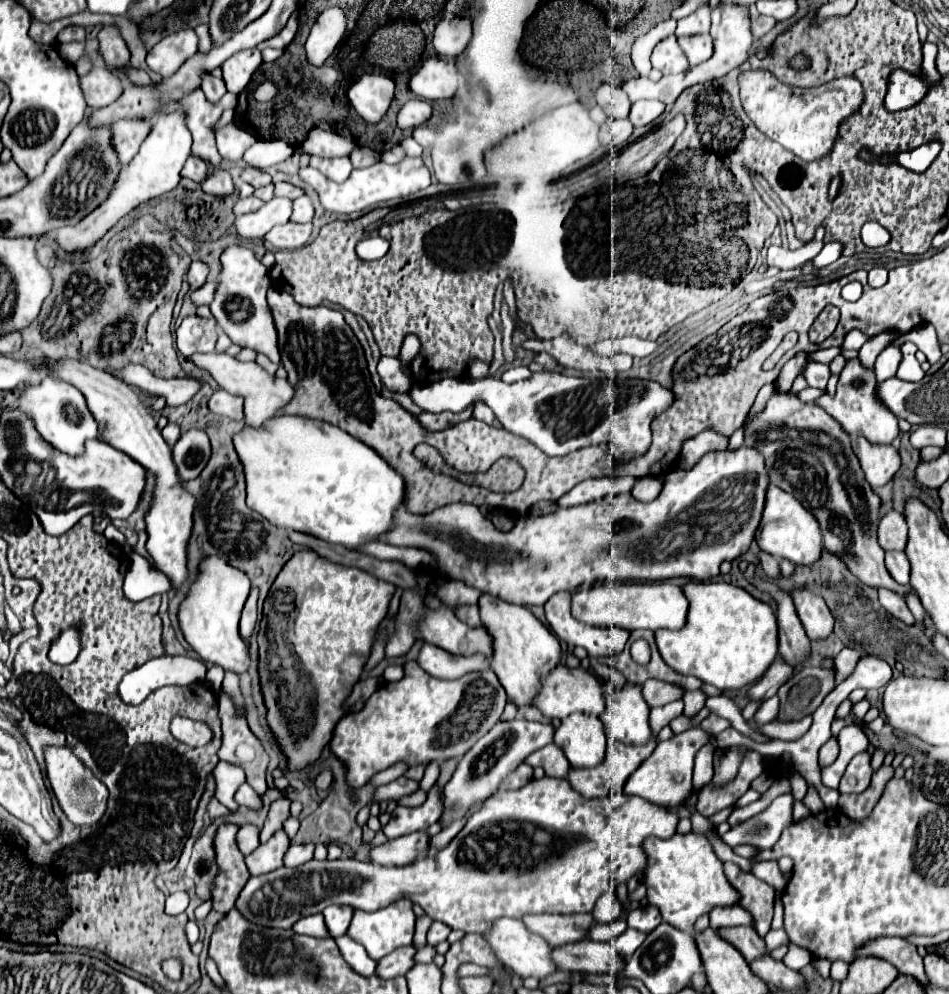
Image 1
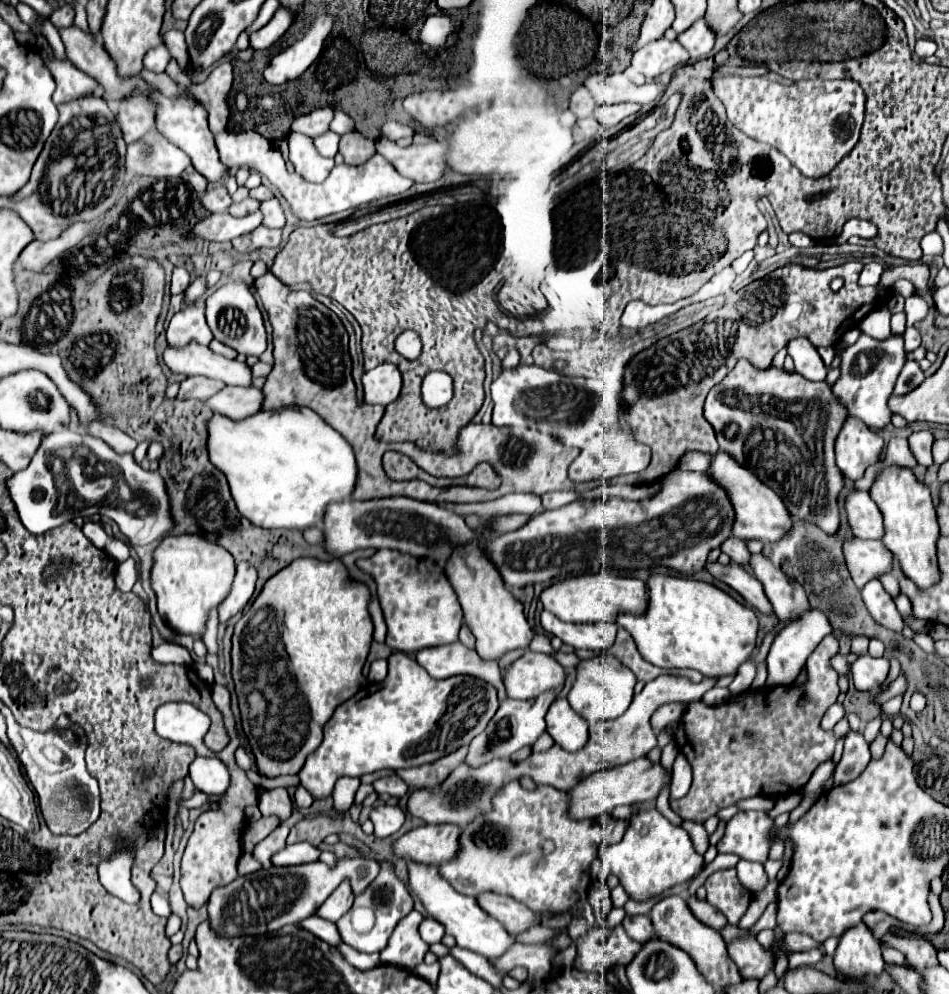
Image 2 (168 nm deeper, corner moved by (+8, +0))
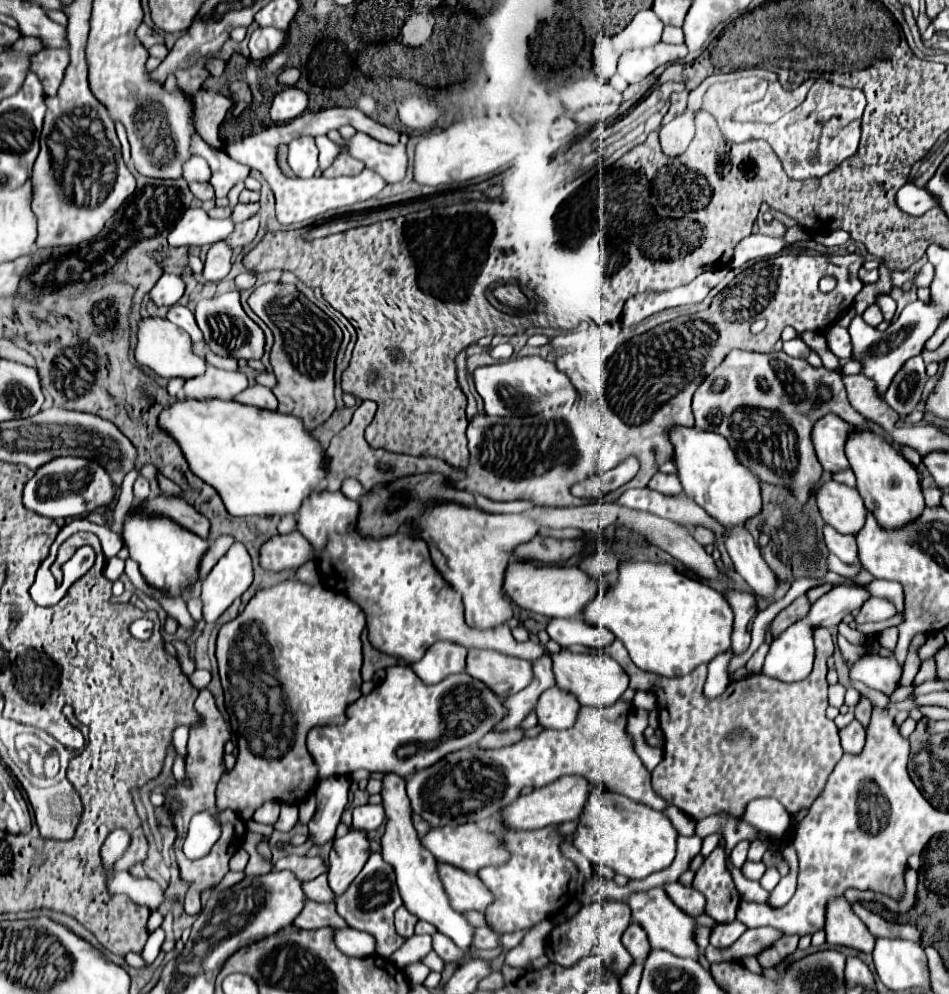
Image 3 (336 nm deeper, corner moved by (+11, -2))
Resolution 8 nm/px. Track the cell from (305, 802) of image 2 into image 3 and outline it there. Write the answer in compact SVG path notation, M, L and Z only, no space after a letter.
M282 804L280 818L276 820L274 830L288 832L288 830L292 830L296 826L296 820L298 820L298 808L296 806L290 806L290 804Z

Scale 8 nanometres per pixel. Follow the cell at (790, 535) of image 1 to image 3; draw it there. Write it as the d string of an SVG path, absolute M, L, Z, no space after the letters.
M672 426L670 444L674 448L672 460L686 496L692 496L692 500L714 520L718 520L722 526L742 526L748 518L758 514L762 504L758 478L736 460L736 454L730 450L726 438L696 426Z

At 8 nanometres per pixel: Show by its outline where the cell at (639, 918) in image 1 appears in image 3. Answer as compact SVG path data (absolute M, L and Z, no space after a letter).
M632 922L628 926L628 930L622 936L622 944L626 946L626 950L630 952L630 956L634 958L634 962L644 962L646 954L650 952L650 944L648 944L648 936L642 930L642 926L638 926L636 922Z

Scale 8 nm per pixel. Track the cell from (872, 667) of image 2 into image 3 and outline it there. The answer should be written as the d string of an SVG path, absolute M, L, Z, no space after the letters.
M866 654L850 668L850 678L864 682L868 688L880 690L886 696L898 688L902 678L902 666L896 658L882 658L878 654Z

